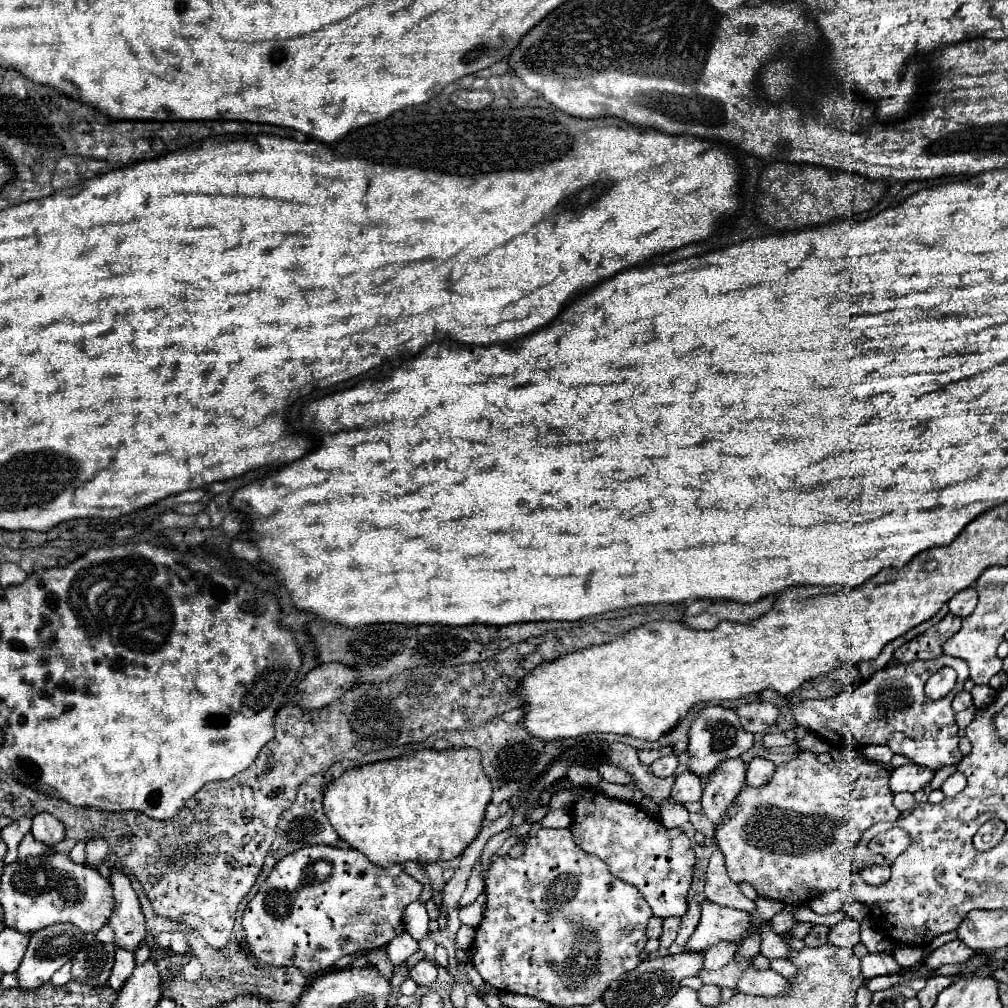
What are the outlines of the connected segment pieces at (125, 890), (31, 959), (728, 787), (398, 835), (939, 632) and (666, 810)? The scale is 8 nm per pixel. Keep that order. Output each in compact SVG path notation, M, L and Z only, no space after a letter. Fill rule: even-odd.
M112 869L112 889L116 903L108 925L114 931L114 945L118 949L130 949L132 953L136 953L136 949L144 943L146 933L138 897L128 877L118 869Z
M56 923L56 925L50 925L46 929L40 929L36 933L32 933L30 937L30 945L24 953L24 959L16 971L16 977L18 977L18 987L20 989L26 989L26 991L32 991L32 989L38 989L40 985L48 983L50 977L64 965L68 963L74 953L82 947L82 939L84 939L84 933L80 929L76 929L72 923Z
M728 759L724 761L712 777L708 777L704 785L704 795L702 795L702 807L706 817L714 823L720 825L736 801L740 789L746 785L746 765L742 759Z
M464 747L464 749L446 749L446 751L434 751L434 749L422 749L416 751L414 757L398 757L398 759L388 759L388 761L378 761L374 765L362 765L360 769L350 769L346 773L342 773L338 779L334 779L326 791L324 791L324 813L330 819L332 827L336 829L336 833L340 835L342 841L346 841L352 849L358 849L360 853L364 853L372 863L382 865L382 867L390 867L394 863L404 865L406 861L416 861L422 865L428 863L440 863L440 861L452 861L456 857L462 855L462 851L476 839L476 835L482 829L484 823L484 815L486 815L486 805L492 799L492 781L486 777L484 769L482 769L482 761L480 761L480 751L472 749L472 747Z
M948 613L942 621L934 627L924 631L922 635L914 637L912 641L900 647L900 663L916 661L916 659L938 659L942 655L942 645L960 629L962 617Z
M670 799L664 805L660 805L660 821L662 825L666 825L666 829L680 829L688 823L688 811L684 809L684 805L674 803Z

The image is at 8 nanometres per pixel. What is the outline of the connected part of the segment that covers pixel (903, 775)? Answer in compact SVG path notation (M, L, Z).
M906 763L906 765L892 769L888 785L890 785L892 793L900 793L900 791L916 793L916 791L924 789L932 777L934 777L934 771L930 771L922 765L916 765L916 763Z

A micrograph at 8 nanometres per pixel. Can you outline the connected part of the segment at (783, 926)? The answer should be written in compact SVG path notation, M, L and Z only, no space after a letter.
M786 905L782 911L778 911L778 913L770 919L770 923L772 923L772 927L774 927L774 931L776 931L778 935L786 933L788 927L794 925L794 909L796 909L794 905Z

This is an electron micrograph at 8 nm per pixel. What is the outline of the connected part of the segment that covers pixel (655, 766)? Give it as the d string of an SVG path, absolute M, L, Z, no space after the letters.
M668 755L668 757L656 759L656 761L650 765L650 771L652 771L656 777L670 777L670 775L674 775L676 765L678 765L678 757L676 757L676 755Z

